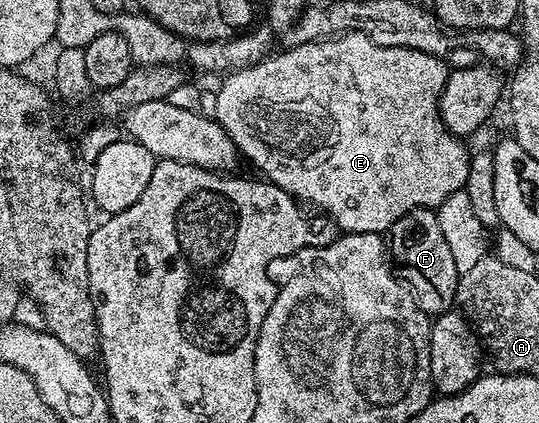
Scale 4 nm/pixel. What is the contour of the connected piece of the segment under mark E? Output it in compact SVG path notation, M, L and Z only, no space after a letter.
M351 31L348 33L342 33L336 37L330 37L327 39L316 39L313 43L304 43L298 47L285 47L281 49L281 52L276 55L276 53L270 54L268 57L264 57L258 63L253 63L247 67L241 67L237 70L232 70L224 76L225 79L221 83L221 88L216 88L217 100L215 101L215 113L217 124L221 127L227 129L227 133L231 137L234 144L237 146L238 152L242 156L245 155L262 171L264 178L268 182L274 183L279 189L283 189L287 194L293 196L294 199L300 201L302 204L308 205L313 209L320 209L328 218L332 219L334 224L342 232L348 233L354 231L355 233L375 233L376 235L381 235L382 233L388 232L391 225L395 225L395 221L399 221L399 217L403 217L411 209L416 207L427 207L430 209L436 209L441 206L443 201L447 201L447 197L451 197L451 193L462 190L464 188L465 182L467 181L467 173L469 172L469 156L471 154L470 148L465 148L460 138L453 135L446 127L445 123L441 119L441 94L445 88L445 83L449 80L450 68L447 66L445 60L436 59L434 55L428 55L423 53L419 49L407 49L406 47L384 47L379 45L375 41L371 41L369 36L359 32Z

